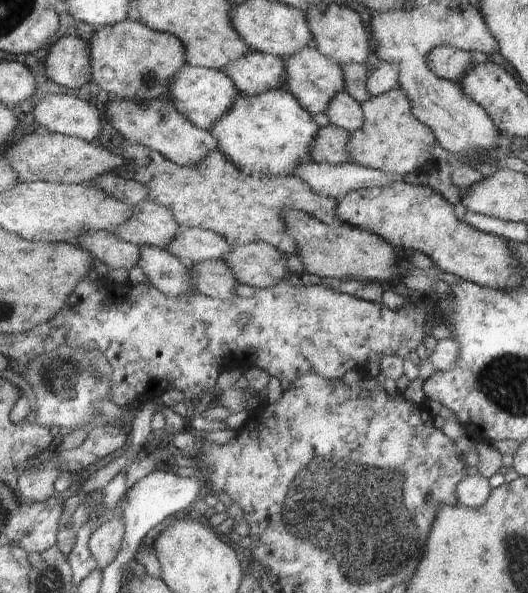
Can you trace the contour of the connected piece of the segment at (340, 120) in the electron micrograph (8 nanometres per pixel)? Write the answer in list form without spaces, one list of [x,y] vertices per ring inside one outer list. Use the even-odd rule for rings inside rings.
[[[347,92],[336,93],[325,115],[329,123],[350,132],[357,131],[365,121],[362,105]]]

